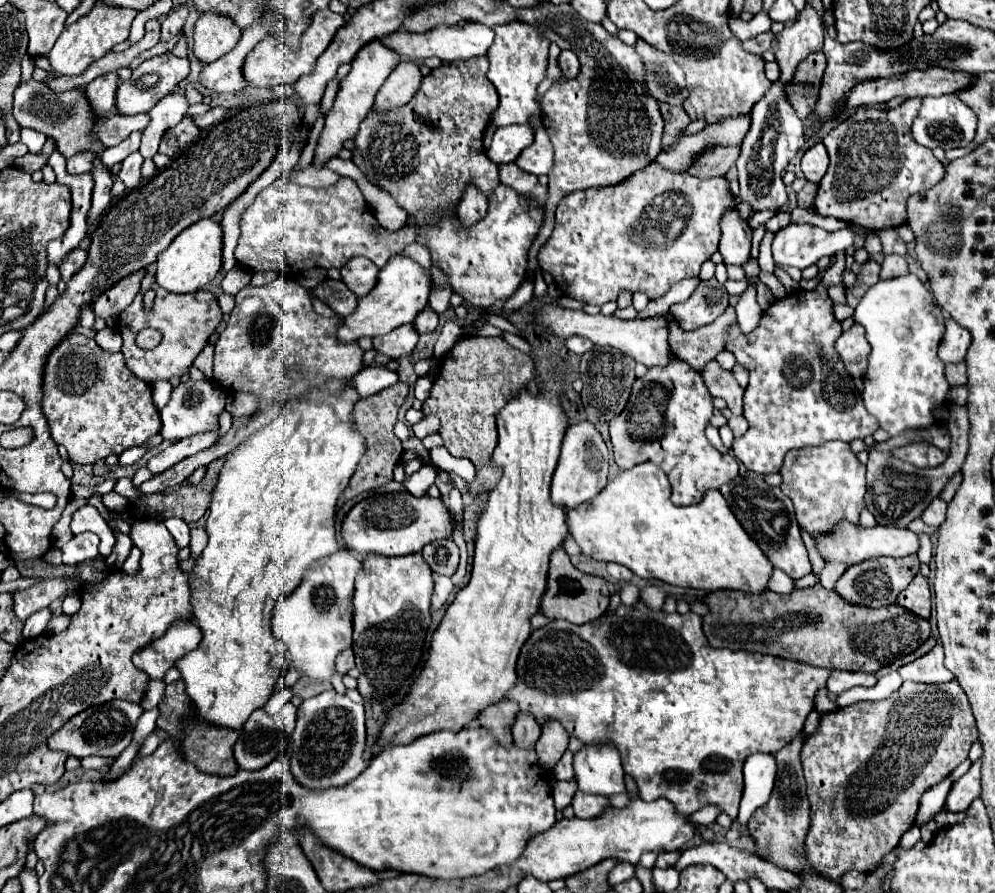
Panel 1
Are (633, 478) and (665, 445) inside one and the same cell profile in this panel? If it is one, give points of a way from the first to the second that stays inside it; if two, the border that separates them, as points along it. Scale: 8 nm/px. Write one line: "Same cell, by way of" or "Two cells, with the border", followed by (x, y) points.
Two cells, with the border (619, 471), (632, 469), (635, 465), (646, 462), (658, 465), (669, 478), (672, 487), (671, 501), (676, 506), (697, 506), (710, 490), (719, 490)

